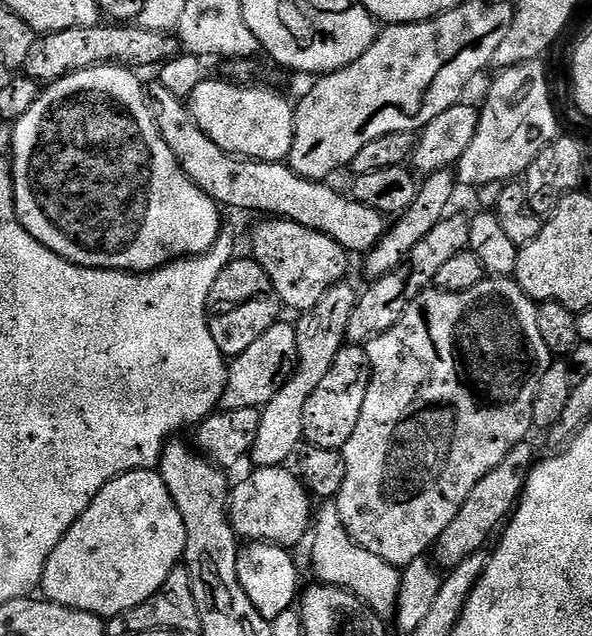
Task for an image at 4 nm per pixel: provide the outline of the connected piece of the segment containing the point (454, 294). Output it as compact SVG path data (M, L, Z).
M497 275L487 276L485 281L476 283L476 287L468 287L468 291L444 291L437 287L424 290L400 315L400 319L388 331L371 337L365 342L366 359L370 382L368 391L364 395L364 411L360 411L360 423L356 423L356 431L352 439L340 450L346 474L344 475L344 487L340 487L338 496L338 510L340 519L344 519L344 527L364 551L372 551L372 555L380 555L389 565L405 567L418 557L427 556L435 548L439 535L456 519L456 511L464 507L464 499L472 495L472 487L492 471L512 451L512 447L527 440L532 433L534 420L532 419L532 399L536 399L536 387L540 383L540 375L548 371L552 364L552 354L548 343L544 343L544 335L540 335L540 323L536 320L538 305L518 285L517 281L510 277Z

